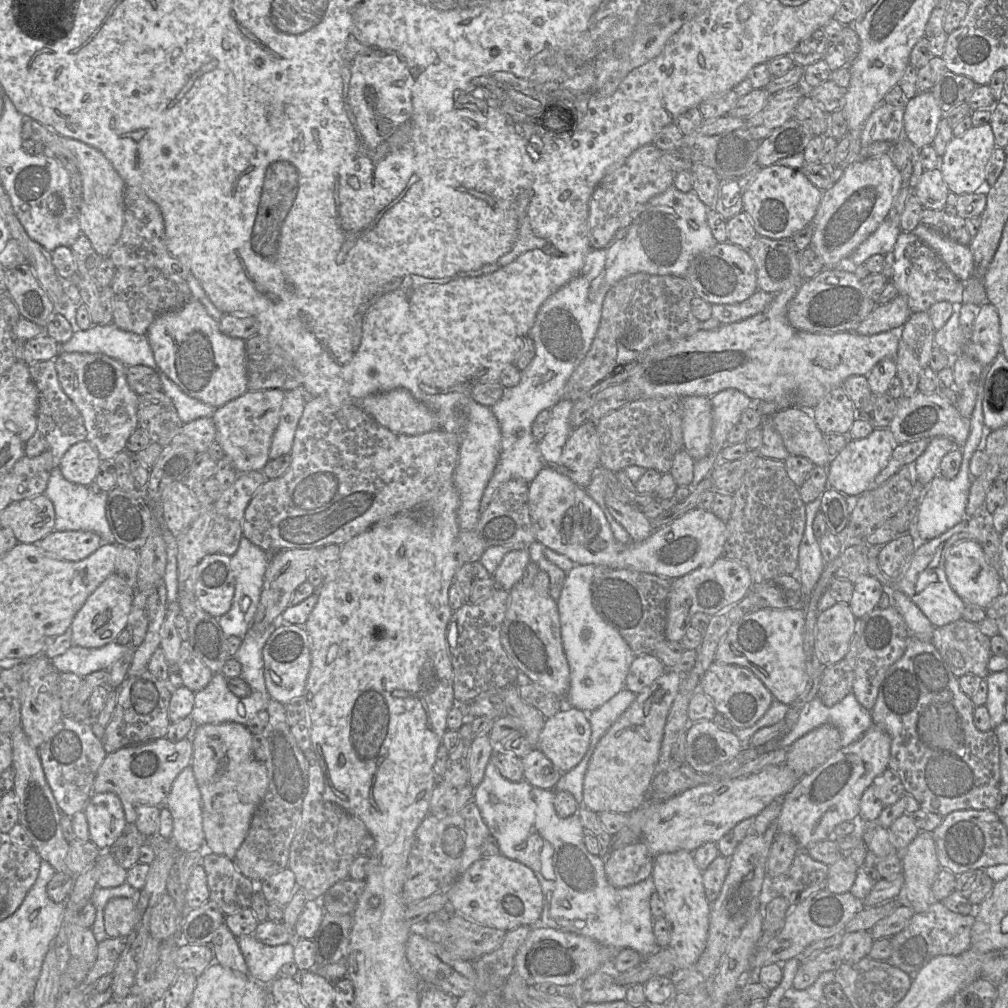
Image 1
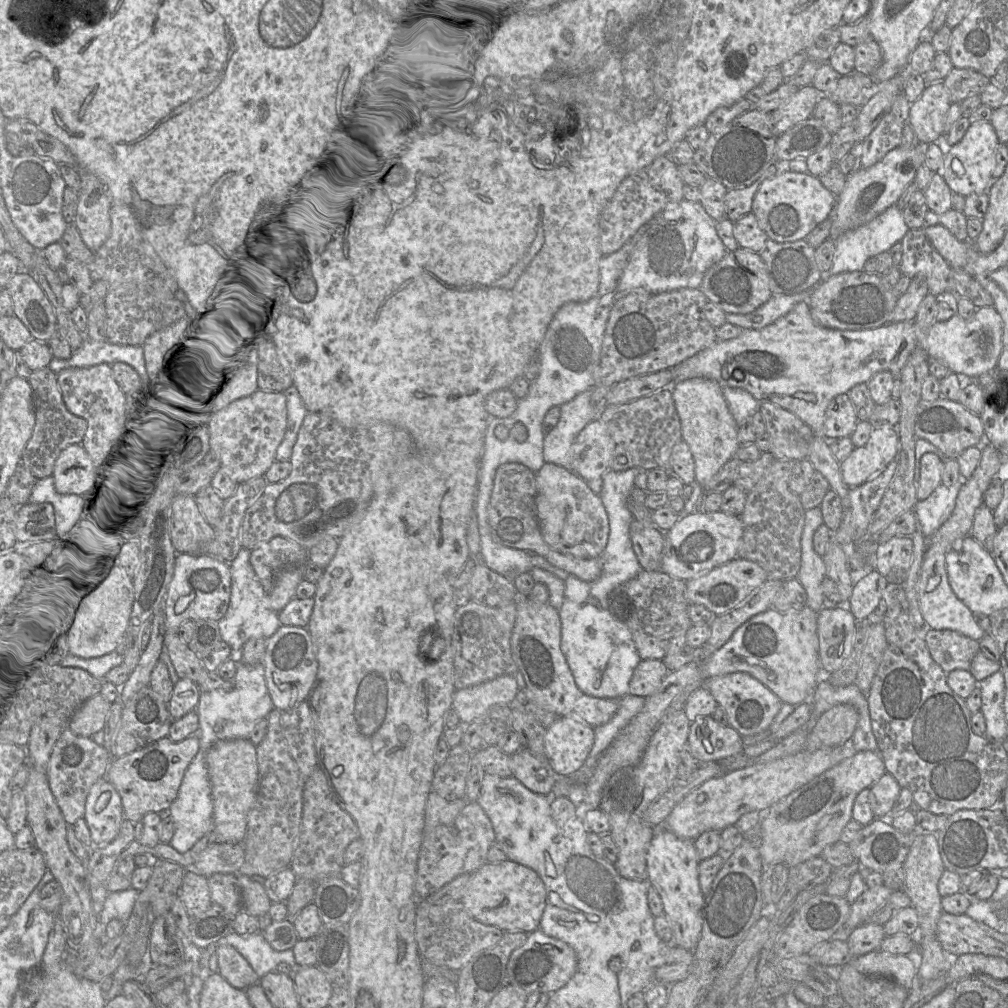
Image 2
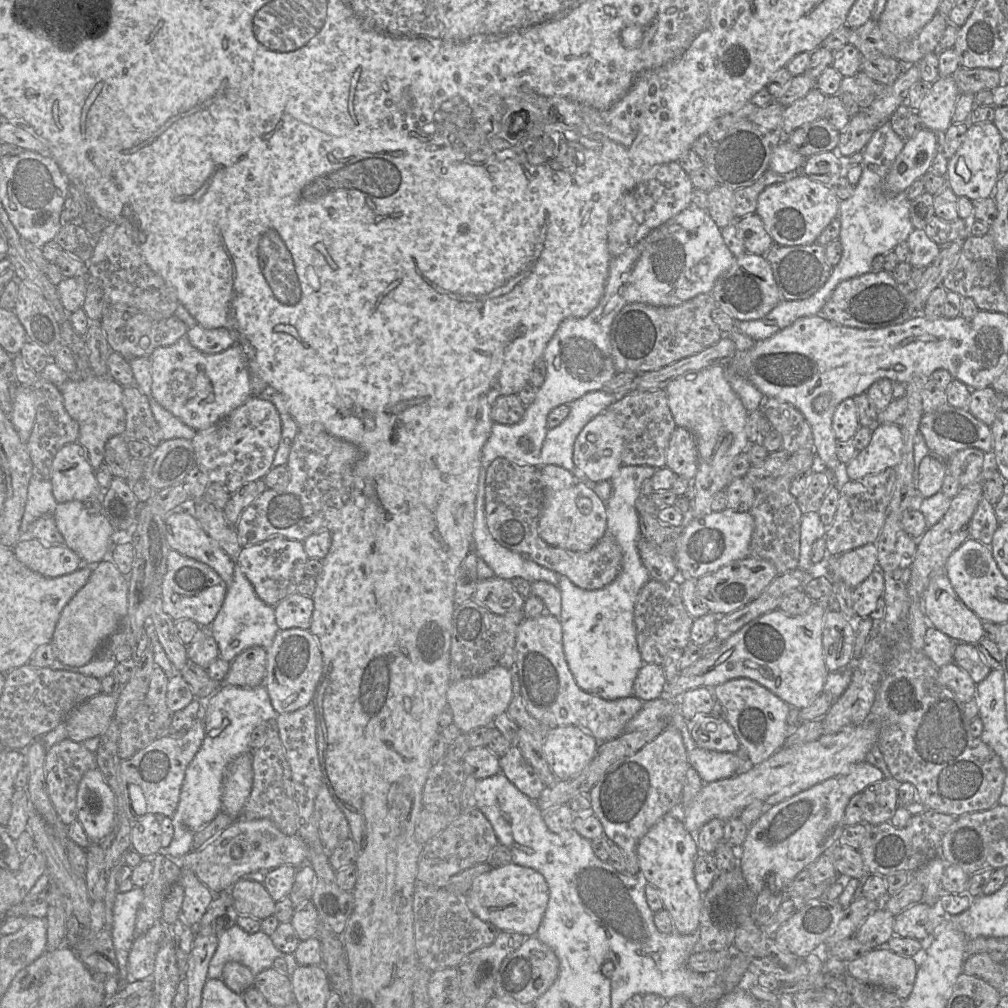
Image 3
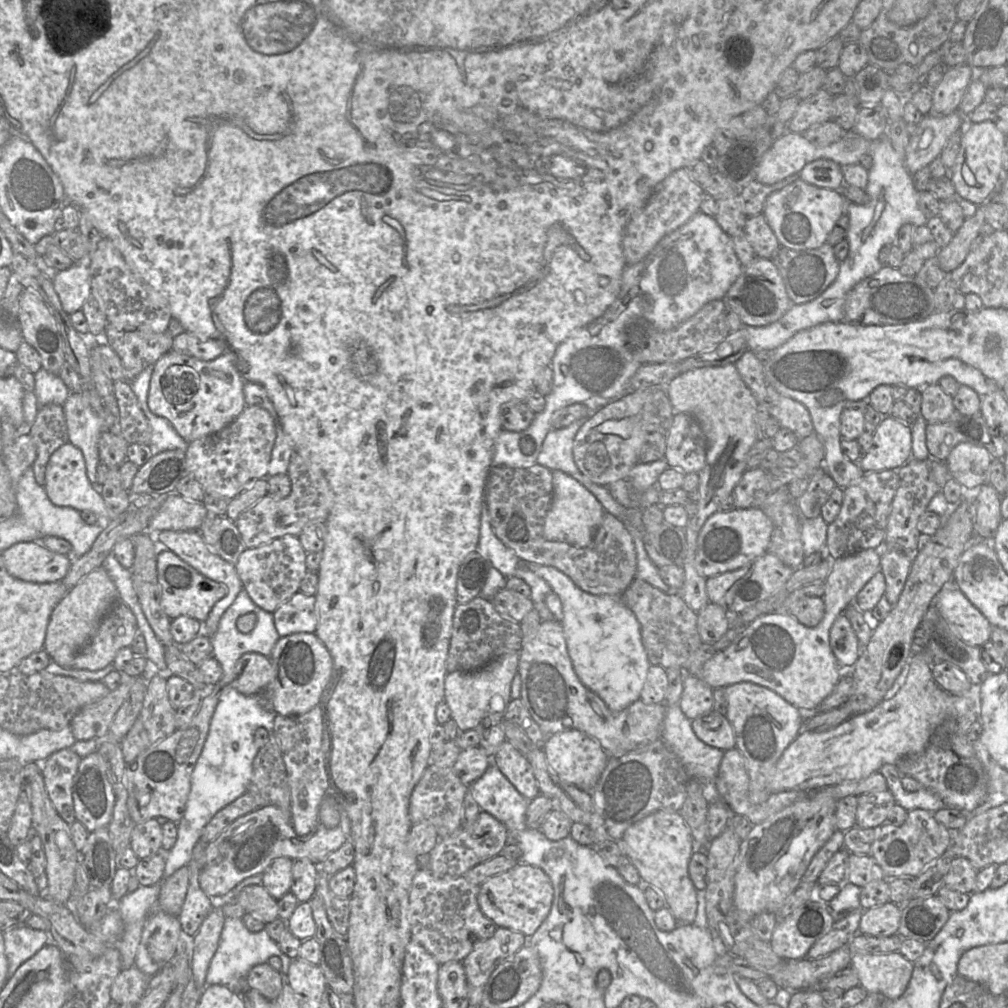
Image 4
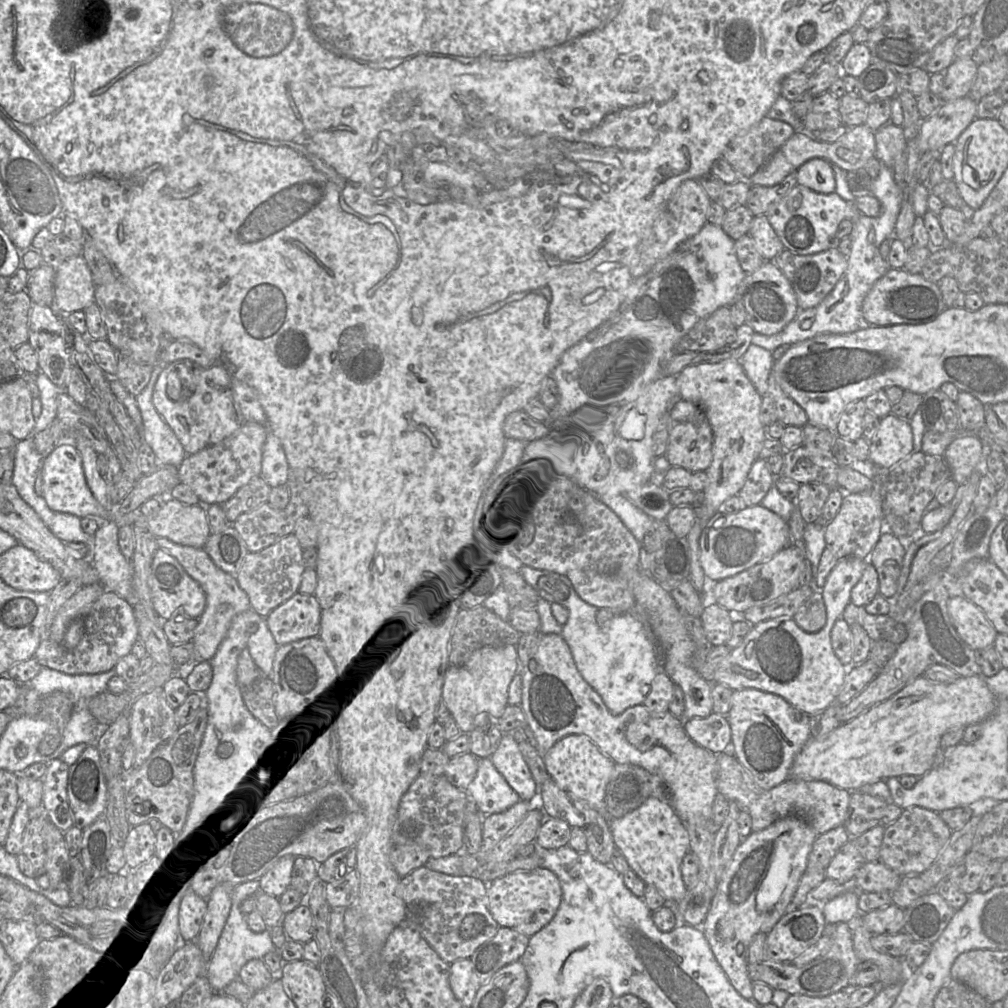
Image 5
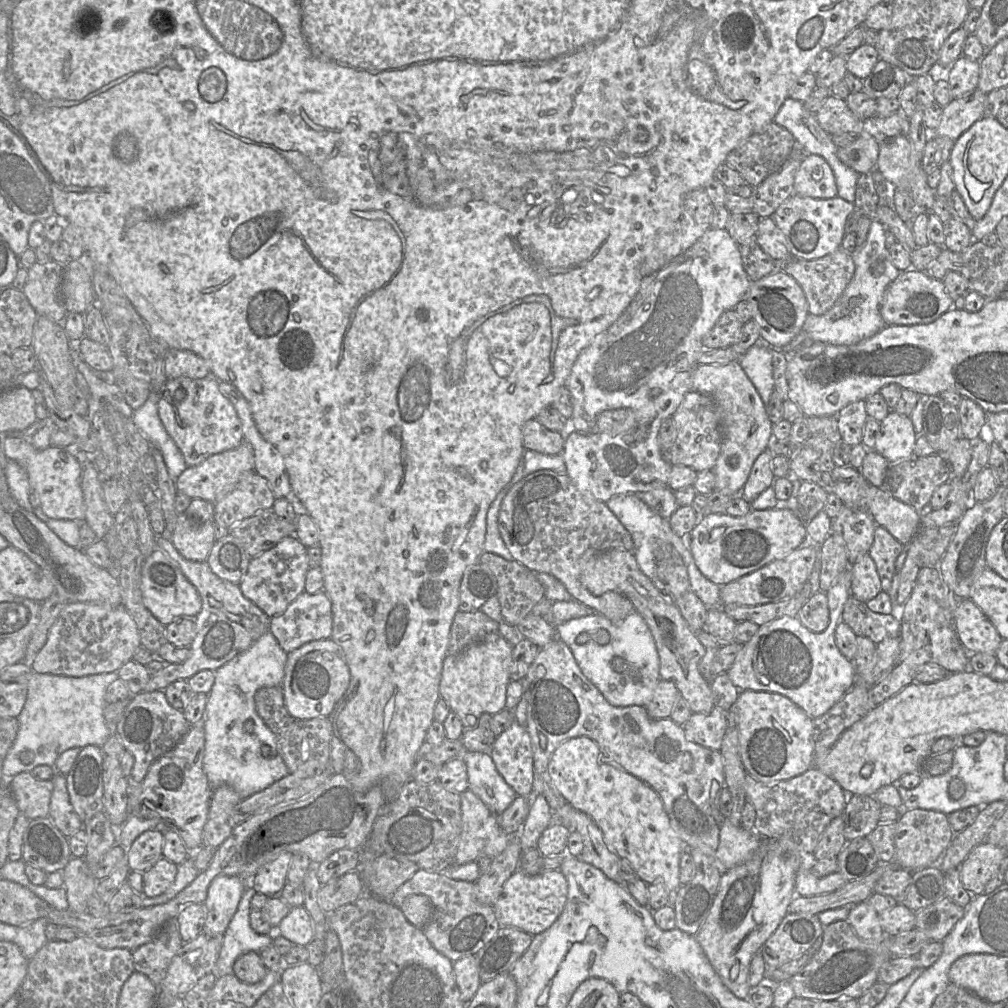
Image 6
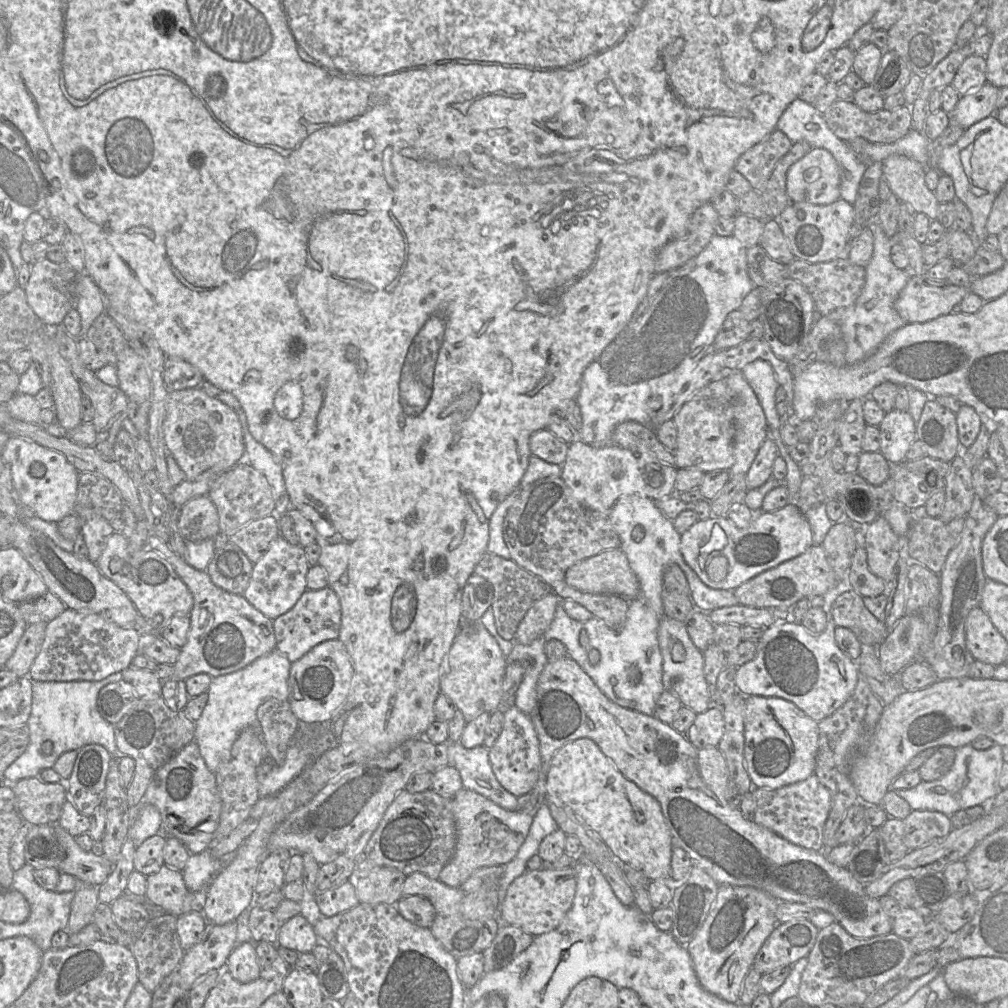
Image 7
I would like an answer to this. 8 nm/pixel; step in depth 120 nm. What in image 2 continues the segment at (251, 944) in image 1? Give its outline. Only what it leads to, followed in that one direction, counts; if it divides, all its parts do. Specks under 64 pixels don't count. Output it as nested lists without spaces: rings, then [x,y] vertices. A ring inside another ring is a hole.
[[[232,931],[216,943],[216,950],[223,944],[233,946],[248,961],[259,978],[276,971],[277,965],[281,962],[288,963],[292,967],[292,971],[288,974],[292,980],[299,970],[293,950],[274,950],[261,931],[252,934],[237,934]]]

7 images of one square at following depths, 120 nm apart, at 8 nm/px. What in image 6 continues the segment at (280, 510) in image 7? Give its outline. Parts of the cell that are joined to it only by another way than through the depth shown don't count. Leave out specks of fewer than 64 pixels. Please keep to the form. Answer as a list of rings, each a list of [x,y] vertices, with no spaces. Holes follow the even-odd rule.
[[[219,380],[218,388],[229,396],[241,415],[243,441],[251,445],[254,453],[254,471],[267,480],[275,499],[288,498],[293,503],[292,488],[283,457],[257,430],[248,401],[230,383]]]

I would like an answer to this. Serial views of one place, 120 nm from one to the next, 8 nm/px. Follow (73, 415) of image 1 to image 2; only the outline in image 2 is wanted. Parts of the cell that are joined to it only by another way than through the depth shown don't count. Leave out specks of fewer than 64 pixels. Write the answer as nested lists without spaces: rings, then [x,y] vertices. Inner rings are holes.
[[[49,367],[32,371],[28,381],[34,396],[35,425],[24,450],[22,465],[28,467],[35,478],[41,479],[53,474],[55,462],[65,448],[82,443],[87,421],[67,409],[58,386],[57,374]]]

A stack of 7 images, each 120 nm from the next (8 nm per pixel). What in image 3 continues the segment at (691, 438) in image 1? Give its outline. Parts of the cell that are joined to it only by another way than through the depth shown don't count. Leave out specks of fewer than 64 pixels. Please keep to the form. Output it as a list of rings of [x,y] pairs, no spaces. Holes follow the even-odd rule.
[[[711,366],[683,375],[665,389],[676,425],[691,432],[698,451],[698,470],[693,479],[696,496],[693,500],[692,519],[712,513],[713,497],[725,490],[732,481],[730,471],[733,460],[750,445],[746,434],[749,412],[731,388],[725,373],[726,367]]]

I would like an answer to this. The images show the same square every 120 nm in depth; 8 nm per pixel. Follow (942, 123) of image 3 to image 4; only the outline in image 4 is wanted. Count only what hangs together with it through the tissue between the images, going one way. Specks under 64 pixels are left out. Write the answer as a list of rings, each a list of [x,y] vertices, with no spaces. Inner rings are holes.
[[[968,64],[945,69],[942,80],[934,88],[932,109],[927,115],[949,115],[958,111],[959,105],[976,71]]]

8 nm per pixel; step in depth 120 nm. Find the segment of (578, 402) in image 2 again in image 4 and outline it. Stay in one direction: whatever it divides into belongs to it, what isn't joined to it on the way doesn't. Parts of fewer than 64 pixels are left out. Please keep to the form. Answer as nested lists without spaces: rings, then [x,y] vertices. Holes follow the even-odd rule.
[[[587,419],[577,420],[565,428],[550,430],[543,441],[537,464],[547,467],[551,471],[560,470],[585,486],[583,474],[573,459],[573,442],[577,432]]]

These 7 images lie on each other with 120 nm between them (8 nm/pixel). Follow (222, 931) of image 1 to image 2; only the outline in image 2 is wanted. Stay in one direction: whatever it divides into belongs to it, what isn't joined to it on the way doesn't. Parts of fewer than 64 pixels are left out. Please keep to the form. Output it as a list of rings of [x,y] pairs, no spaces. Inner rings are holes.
[[[219,945],[216,950],[219,974],[234,988],[246,990],[259,982],[248,961],[231,945]]]

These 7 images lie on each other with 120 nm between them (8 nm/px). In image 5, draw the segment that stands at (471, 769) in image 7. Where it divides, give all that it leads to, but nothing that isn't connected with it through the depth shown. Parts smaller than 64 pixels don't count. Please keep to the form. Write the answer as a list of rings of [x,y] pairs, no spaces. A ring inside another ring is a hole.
[[[478,758],[477,773],[467,788],[467,794],[483,816],[503,812],[520,801],[519,795],[496,770],[491,758]]]

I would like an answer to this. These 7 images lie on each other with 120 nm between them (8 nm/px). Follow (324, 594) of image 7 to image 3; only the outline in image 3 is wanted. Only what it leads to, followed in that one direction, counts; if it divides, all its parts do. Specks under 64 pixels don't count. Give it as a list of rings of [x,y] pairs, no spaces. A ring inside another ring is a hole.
[[[294,593],[275,607],[276,623],[280,630],[290,628],[309,629],[314,602],[311,596]]]

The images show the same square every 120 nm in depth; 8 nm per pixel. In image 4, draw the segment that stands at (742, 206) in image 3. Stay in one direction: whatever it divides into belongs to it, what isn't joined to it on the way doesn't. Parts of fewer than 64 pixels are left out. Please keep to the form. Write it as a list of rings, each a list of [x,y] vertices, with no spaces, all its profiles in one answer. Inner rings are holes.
[[[796,173],[775,184],[765,185],[753,180],[741,188],[739,194],[743,201],[745,215],[751,217],[761,214],[764,209],[765,201],[770,194],[781,190],[798,179],[800,179],[799,173]]]

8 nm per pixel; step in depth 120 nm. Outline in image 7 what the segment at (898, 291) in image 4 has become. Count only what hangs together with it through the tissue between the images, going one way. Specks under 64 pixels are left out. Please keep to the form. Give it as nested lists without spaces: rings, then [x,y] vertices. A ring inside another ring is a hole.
[[[910,274],[894,307],[906,323],[924,323],[951,313],[969,293],[969,287]]]

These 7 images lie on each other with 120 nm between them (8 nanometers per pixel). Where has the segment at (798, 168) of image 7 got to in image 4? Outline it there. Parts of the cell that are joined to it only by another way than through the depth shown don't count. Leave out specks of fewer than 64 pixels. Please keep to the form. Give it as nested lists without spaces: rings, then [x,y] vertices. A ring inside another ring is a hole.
[[[824,158],[806,164],[799,172],[799,177],[808,184],[831,190],[839,190],[844,184],[841,165]]]

